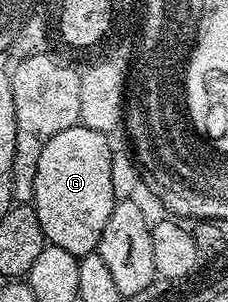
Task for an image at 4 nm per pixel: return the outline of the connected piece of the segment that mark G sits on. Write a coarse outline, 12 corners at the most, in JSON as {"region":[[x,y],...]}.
{"region":[[54,136],[31,203],[46,243],[94,253],[113,211],[111,148]]}

